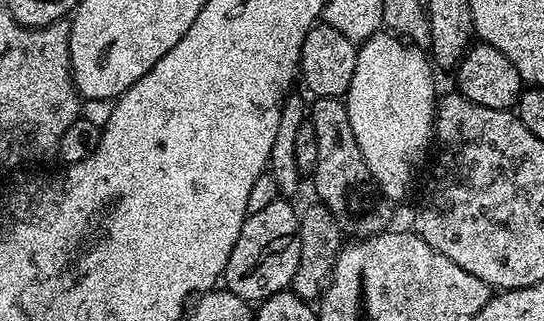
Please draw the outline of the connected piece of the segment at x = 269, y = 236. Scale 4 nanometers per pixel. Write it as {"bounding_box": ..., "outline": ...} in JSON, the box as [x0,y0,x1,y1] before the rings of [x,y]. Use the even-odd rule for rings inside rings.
{"bounding_box":[223,197,301,301],"outline":[[[279,197],[267,205],[267,209],[259,209],[254,215],[246,214],[245,224],[239,229],[239,237],[231,249],[231,257],[227,257],[223,276],[224,286],[231,294],[246,301],[262,301],[292,284],[295,269],[299,269],[301,217],[298,208],[289,203],[292,202]]]}

